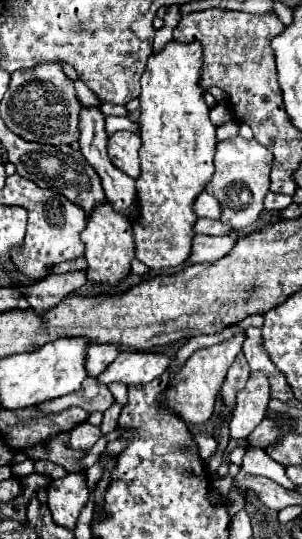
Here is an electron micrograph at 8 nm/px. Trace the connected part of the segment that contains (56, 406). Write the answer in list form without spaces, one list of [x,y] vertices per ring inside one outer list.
[[[85,378],[81,388],[85,388],[85,390],[67,394],[63,398],[55,398],[51,402],[43,402],[37,408],[43,412],[61,412],[69,406],[79,406],[79,408],[87,410],[87,414],[91,414],[91,412],[105,412],[115,402],[115,398],[107,390],[107,386],[95,378]]]

